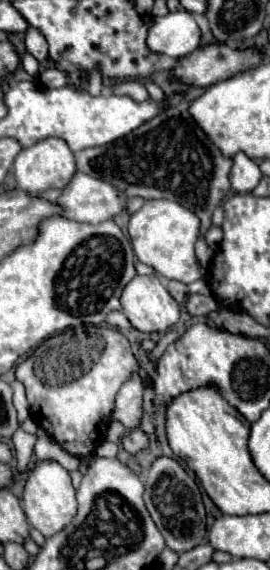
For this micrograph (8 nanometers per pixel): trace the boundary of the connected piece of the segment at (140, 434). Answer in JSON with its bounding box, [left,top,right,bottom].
[124,429,150,453]

